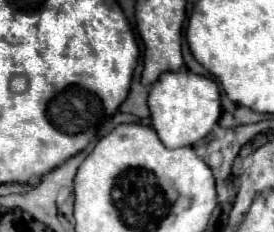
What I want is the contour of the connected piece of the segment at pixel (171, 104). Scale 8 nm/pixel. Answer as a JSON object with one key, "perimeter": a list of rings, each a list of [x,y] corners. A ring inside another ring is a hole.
{"perimeter":[[[187,68],[179,72],[165,72],[151,86],[149,110],[151,110],[153,128],[157,130],[161,142],[167,148],[193,146],[195,142],[205,138],[221,118],[219,88],[211,78],[197,76]]]}

